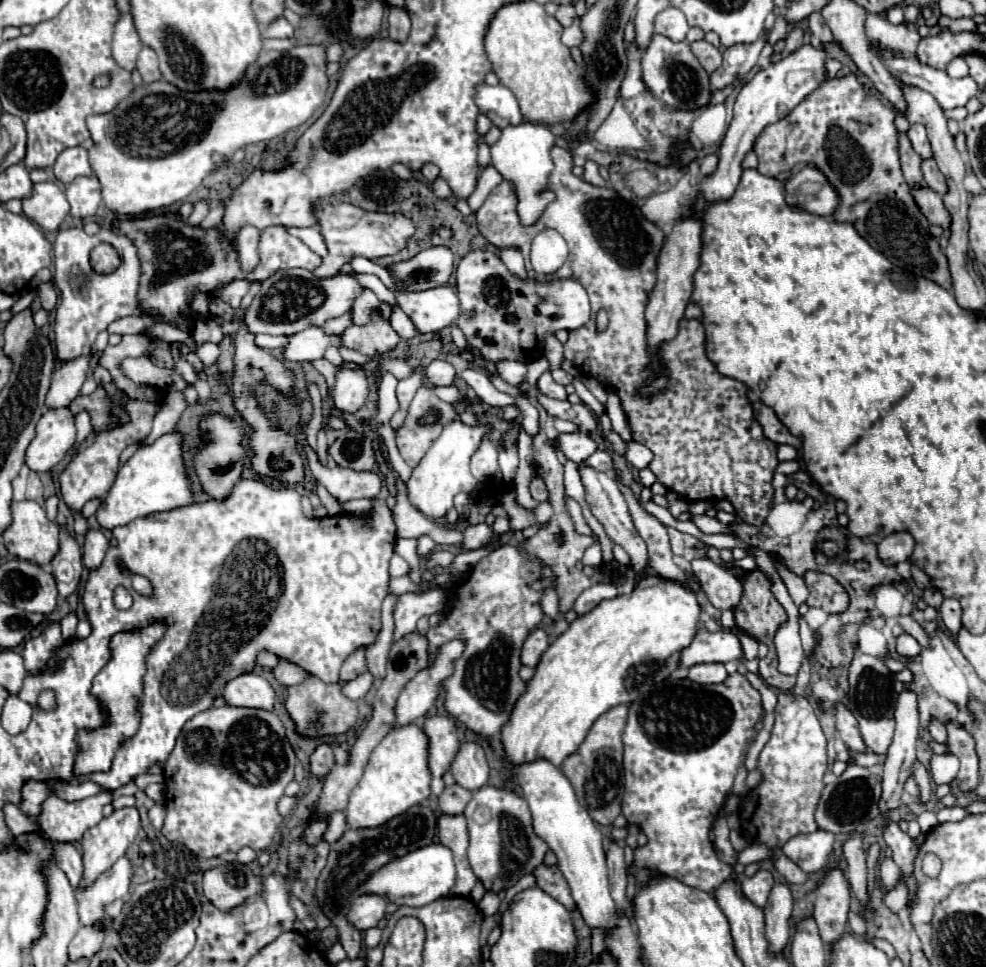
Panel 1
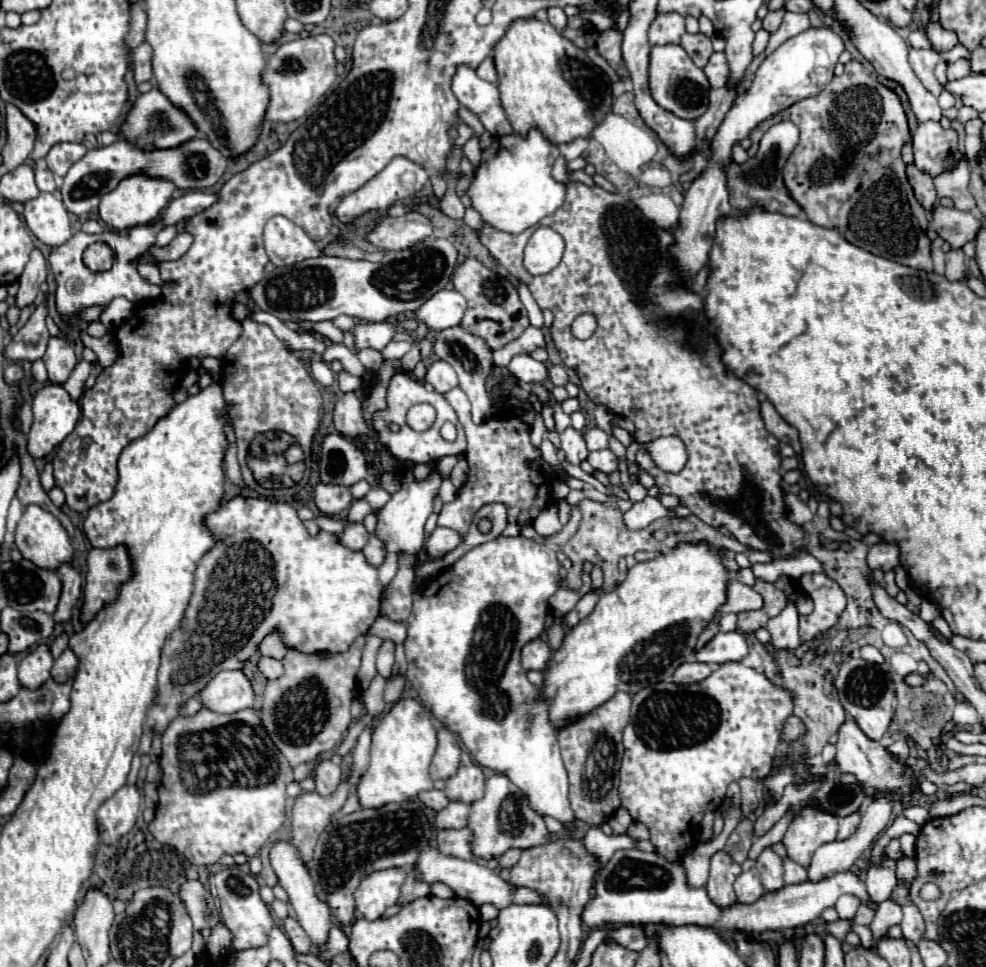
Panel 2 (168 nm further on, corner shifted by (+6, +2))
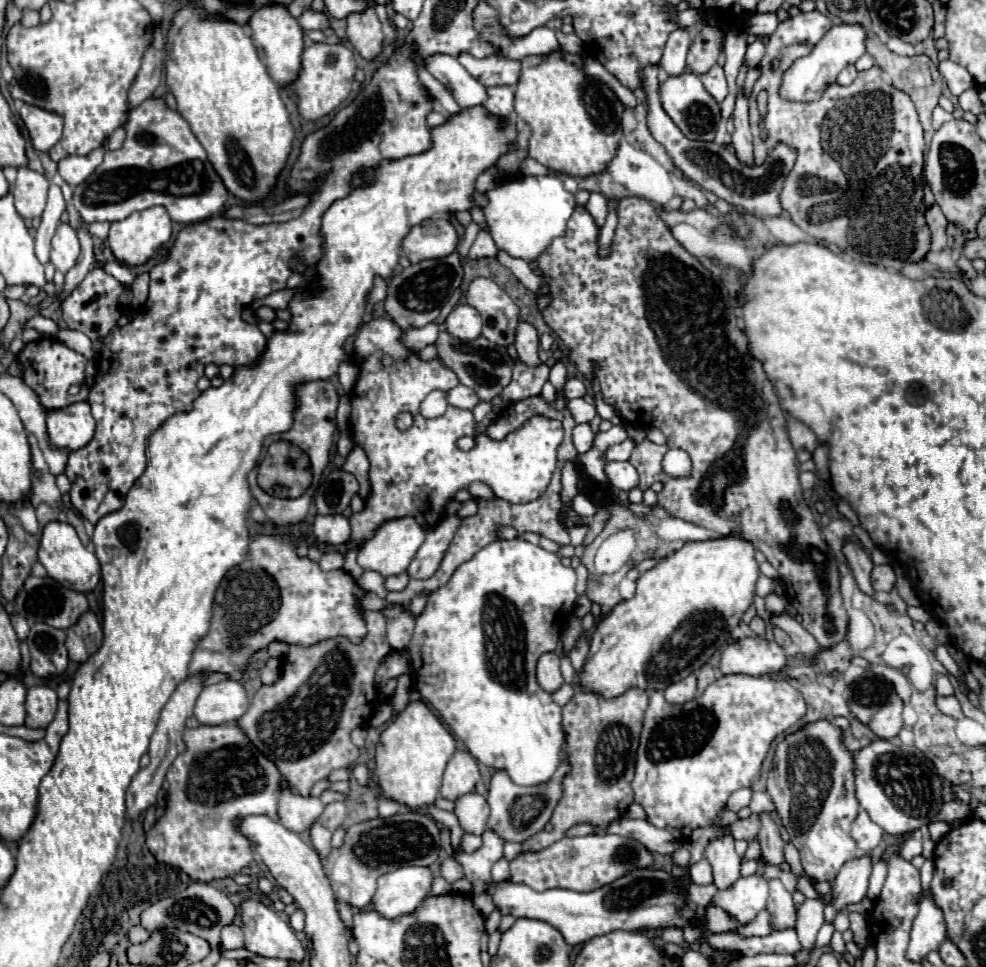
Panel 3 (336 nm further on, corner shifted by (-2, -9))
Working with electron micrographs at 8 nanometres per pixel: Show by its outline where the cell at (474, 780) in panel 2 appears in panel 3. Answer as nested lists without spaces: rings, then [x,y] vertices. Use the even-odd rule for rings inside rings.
[[[472,792],[462,796],[456,802],[456,810],[454,810],[462,830],[466,834],[476,834],[482,836],[484,830],[488,828],[488,816],[490,816],[490,808],[486,804],[486,798]]]

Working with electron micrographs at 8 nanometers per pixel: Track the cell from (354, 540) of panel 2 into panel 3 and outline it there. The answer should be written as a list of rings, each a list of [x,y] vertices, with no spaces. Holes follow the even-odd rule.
[[[402,518],[402,520],[390,520],[386,522],[372,540],[366,540],[364,546],[358,552],[358,564],[364,570],[374,570],[382,574],[384,578],[406,572],[410,560],[416,556],[418,548],[422,546],[422,540],[426,540],[426,530],[416,524],[414,518]]]

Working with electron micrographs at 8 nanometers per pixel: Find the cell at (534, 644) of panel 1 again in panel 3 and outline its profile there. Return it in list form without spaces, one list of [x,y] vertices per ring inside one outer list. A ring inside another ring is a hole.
[[[548,652],[548,654],[540,656],[538,668],[536,668],[536,678],[538,678],[538,684],[548,694],[556,692],[564,684],[564,678],[560,674],[560,658],[558,658],[558,654]]]

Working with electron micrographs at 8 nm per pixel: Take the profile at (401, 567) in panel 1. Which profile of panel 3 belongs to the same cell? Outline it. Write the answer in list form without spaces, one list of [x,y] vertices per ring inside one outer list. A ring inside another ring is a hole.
[[[364,572],[358,580],[358,584],[364,588],[364,590],[372,590],[376,592],[380,598],[386,598],[386,588],[384,588],[384,578],[378,576],[378,572]]]

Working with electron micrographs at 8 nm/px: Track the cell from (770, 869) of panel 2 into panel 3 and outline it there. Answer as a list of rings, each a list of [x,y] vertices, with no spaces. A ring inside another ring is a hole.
[[[760,812],[760,834],[758,834],[758,842],[760,842],[760,848],[762,848],[764,858],[770,864],[776,866],[776,864],[784,862],[784,856],[782,856],[784,842],[780,838],[780,830],[778,830],[774,818],[770,816],[770,812]]]

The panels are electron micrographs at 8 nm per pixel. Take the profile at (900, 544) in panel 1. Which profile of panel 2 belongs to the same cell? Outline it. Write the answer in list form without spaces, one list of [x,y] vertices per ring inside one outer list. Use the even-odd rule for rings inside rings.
[[[876,543],[870,547],[868,551],[868,565],[870,569],[878,571],[878,573],[886,573],[892,571],[900,565],[900,549],[894,543]]]

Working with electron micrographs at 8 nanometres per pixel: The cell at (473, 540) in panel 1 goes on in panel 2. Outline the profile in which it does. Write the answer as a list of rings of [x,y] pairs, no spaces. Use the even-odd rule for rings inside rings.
[[[436,527],[434,533],[426,539],[426,555],[432,559],[444,557],[446,553],[450,553],[452,549],[456,549],[458,545],[462,545],[462,537],[458,531],[454,529],[444,529],[444,527]]]

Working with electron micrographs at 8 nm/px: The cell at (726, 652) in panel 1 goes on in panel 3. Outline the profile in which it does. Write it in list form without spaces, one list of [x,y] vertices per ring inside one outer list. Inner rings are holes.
[[[744,638],[734,644],[728,644],[720,672],[722,674],[748,674],[748,676],[764,676],[774,674],[786,666],[788,654],[776,642],[768,642],[766,638]]]

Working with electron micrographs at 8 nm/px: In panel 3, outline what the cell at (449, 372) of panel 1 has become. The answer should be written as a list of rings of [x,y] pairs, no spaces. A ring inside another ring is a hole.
[[[458,384],[456,388],[452,388],[446,394],[446,400],[448,400],[448,404],[452,404],[456,408],[464,408],[464,410],[472,410],[480,402],[480,398],[476,396],[476,392],[470,390],[470,388],[466,388],[464,384]]]

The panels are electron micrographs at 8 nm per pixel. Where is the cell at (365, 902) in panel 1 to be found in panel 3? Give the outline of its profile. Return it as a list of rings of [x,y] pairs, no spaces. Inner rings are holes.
[[[402,866],[394,872],[382,874],[378,878],[378,890],[374,894],[374,910],[382,912],[382,916],[386,918],[398,918],[398,916],[414,912],[414,908],[422,902],[422,898],[428,896],[432,878],[434,878],[432,870],[424,866]]]

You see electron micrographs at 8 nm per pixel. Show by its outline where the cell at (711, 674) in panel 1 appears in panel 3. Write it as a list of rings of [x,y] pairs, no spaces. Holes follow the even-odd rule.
[[[694,674],[686,676],[684,680],[680,680],[680,682],[676,682],[676,684],[670,684],[670,686],[664,690],[664,698],[666,698],[666,702],[670,702],[670,704],[686,704],[686,702],[690,702],[694,696],[696,696],[696,676],[694,676]]]

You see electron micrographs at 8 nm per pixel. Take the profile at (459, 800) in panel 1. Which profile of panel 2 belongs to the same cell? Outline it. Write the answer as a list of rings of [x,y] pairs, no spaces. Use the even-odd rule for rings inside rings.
[[[450,801],[444,809],[440,809],[436,813],[436,827],[438,829],[460,829],[460,827],[466,827],[466,813],[468,813],[468,803]]]

